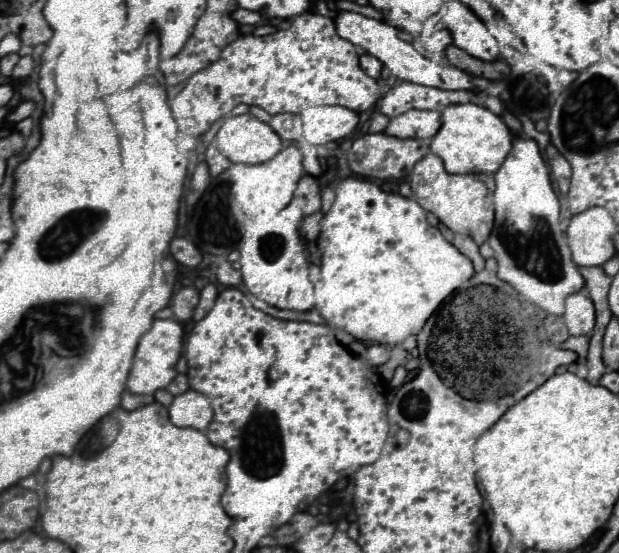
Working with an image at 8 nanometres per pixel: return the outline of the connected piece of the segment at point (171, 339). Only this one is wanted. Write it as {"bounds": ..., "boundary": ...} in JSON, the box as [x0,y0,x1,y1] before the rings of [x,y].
{"bounds":[126,320,182,394],"boundary":[[[154,320],[152,328],[140,338],[134,364],[126,382],[126,388],[132,394],[154,394],[156,390],[166,388],[176,376],[176,362],[182,352],[182,324],[178,320]]]}

